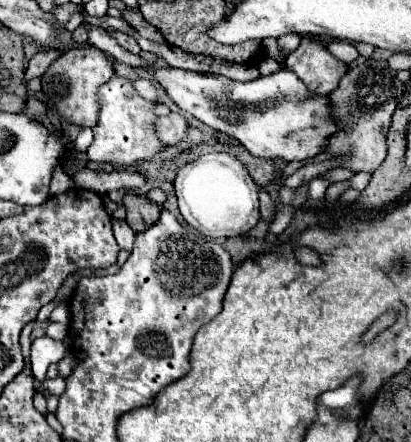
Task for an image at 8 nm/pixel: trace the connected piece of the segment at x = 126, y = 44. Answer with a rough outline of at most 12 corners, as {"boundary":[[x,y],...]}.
{"boundary":[[104,28],[108,34],[116,36],[118,44],[132,54],[140,54],[140,46],[132,36],[120,34],[112,28]]}

